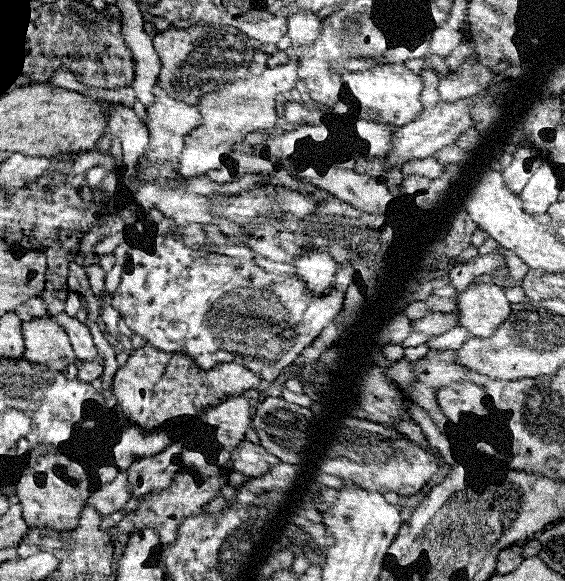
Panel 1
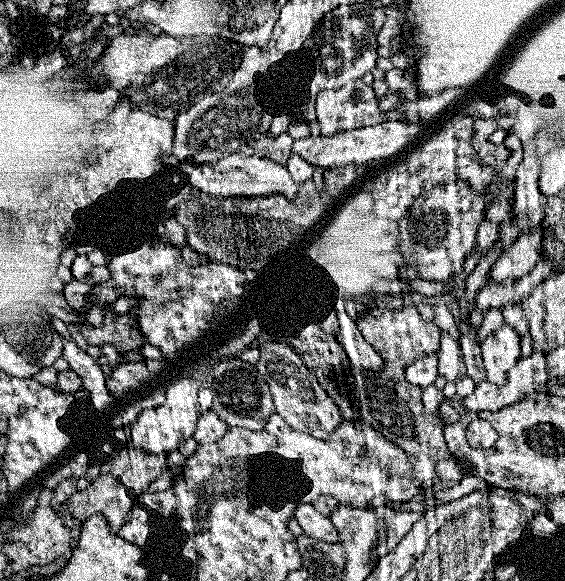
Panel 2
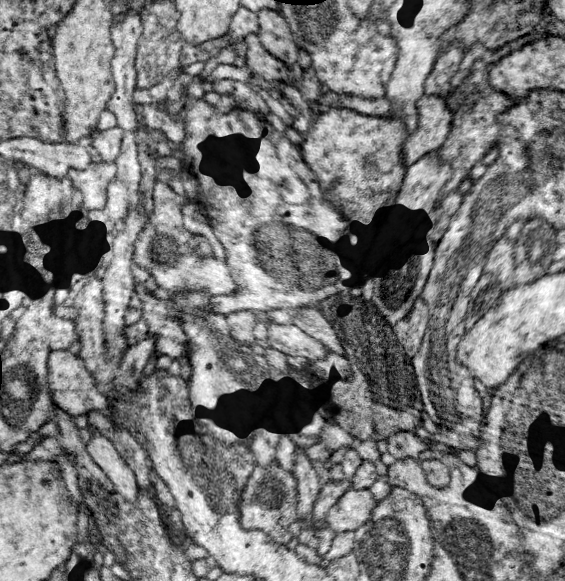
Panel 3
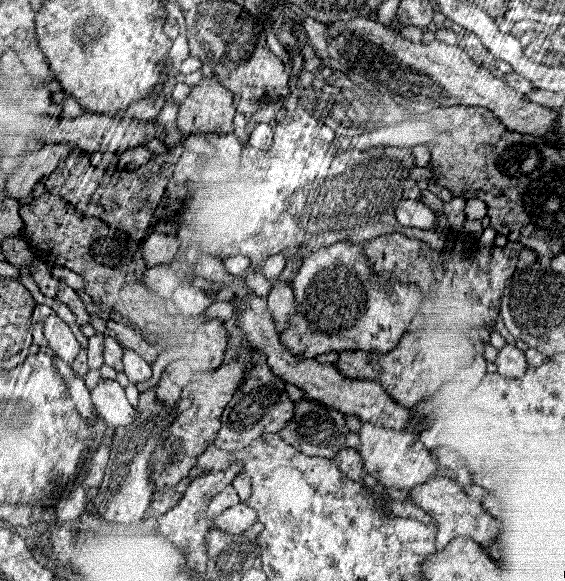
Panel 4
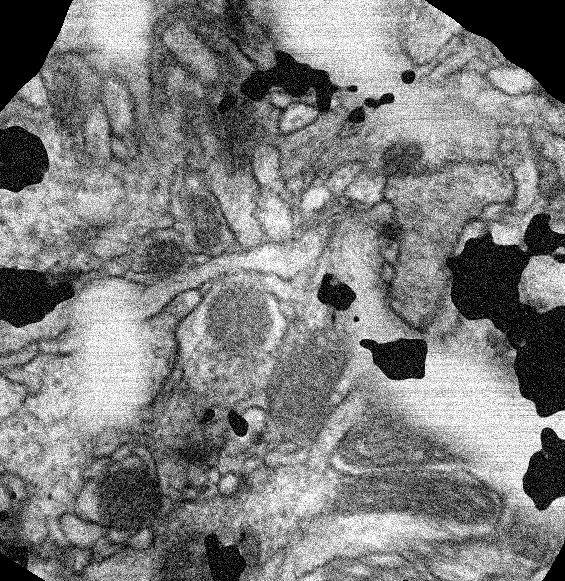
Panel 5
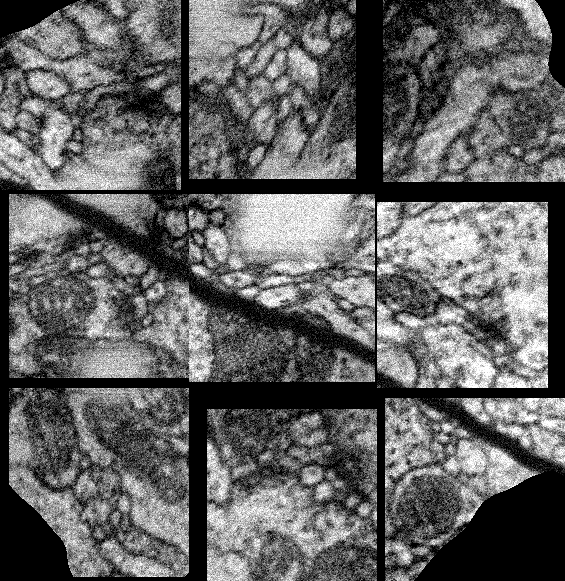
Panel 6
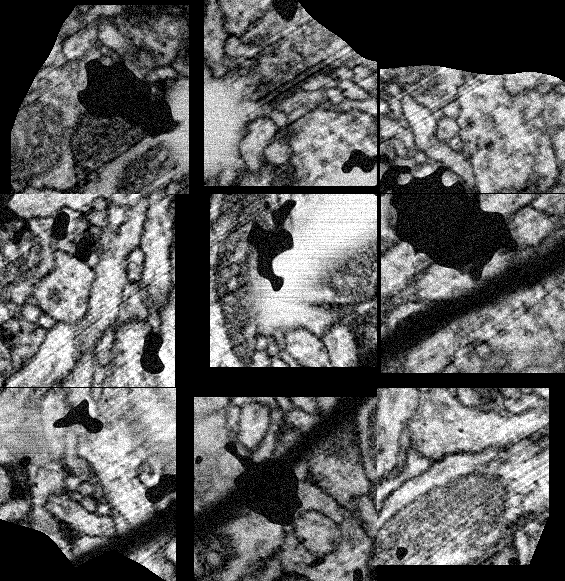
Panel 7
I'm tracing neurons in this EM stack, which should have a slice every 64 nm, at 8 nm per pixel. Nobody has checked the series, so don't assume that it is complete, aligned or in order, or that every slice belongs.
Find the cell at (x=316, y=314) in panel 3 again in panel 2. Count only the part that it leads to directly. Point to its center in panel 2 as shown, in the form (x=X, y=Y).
(x=318, y=349)

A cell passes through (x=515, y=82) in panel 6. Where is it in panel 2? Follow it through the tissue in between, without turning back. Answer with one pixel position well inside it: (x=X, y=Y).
(x=397, y=525)

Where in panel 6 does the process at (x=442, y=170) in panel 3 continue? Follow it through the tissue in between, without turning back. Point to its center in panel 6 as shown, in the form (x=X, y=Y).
(x=467, y=360)

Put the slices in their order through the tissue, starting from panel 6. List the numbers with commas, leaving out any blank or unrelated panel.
6, 4, 5, 2, 7, 1, 3

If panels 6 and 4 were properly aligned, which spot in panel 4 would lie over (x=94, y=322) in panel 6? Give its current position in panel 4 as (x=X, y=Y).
(x=262, y=63)

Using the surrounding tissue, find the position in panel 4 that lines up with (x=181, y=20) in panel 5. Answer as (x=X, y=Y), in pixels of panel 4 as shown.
(x=116, y=509)

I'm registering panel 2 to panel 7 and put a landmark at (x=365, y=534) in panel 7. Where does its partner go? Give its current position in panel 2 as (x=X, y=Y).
(x=462, y=467)

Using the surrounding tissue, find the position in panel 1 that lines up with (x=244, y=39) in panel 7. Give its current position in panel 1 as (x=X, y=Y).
(x=96, y=149)

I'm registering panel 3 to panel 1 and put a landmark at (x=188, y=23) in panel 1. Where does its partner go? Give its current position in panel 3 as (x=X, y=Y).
(x=19, y=211)

